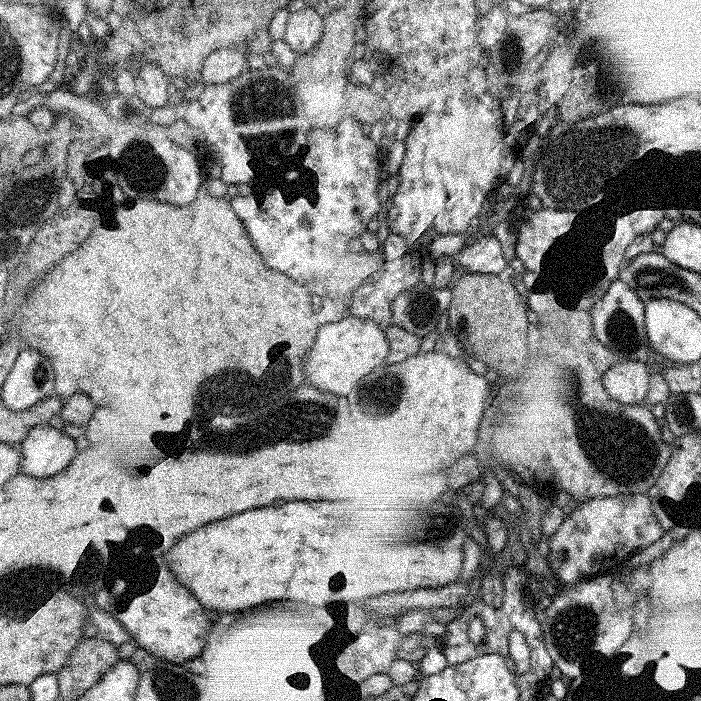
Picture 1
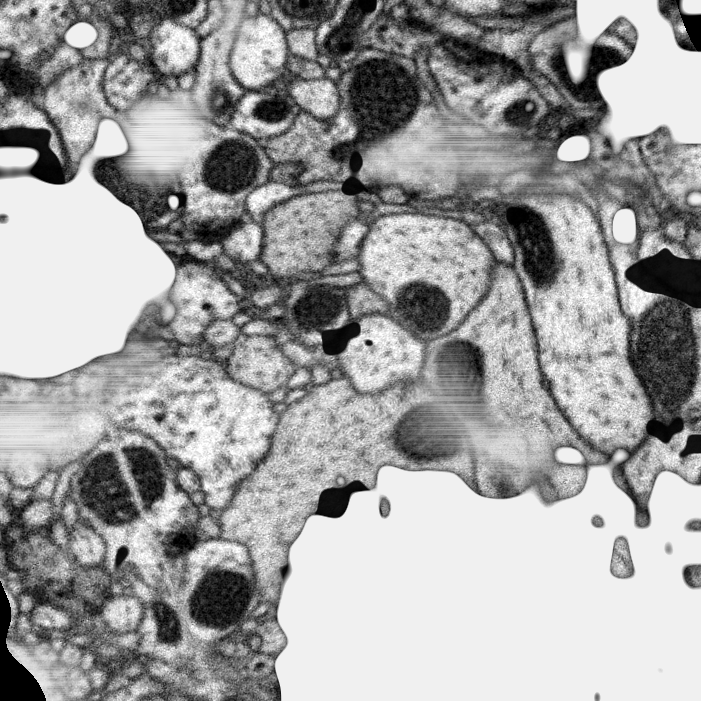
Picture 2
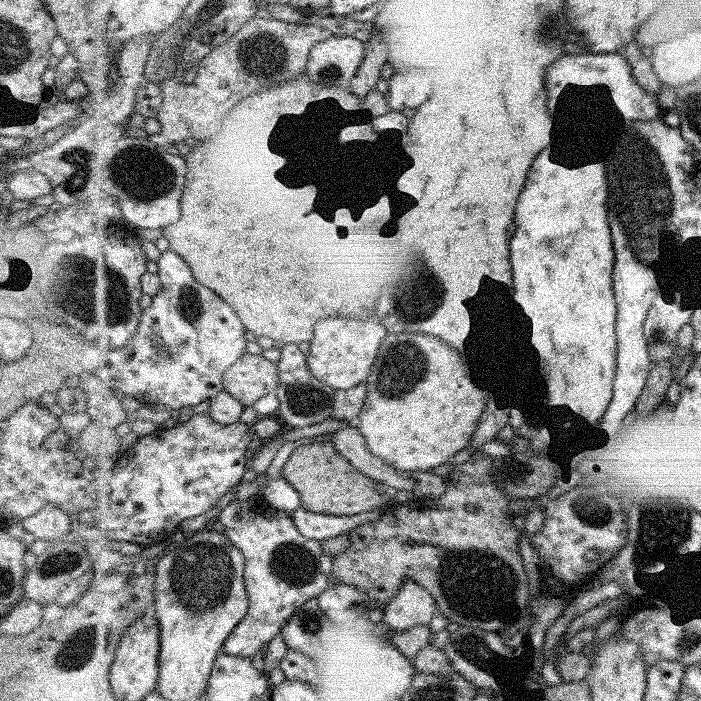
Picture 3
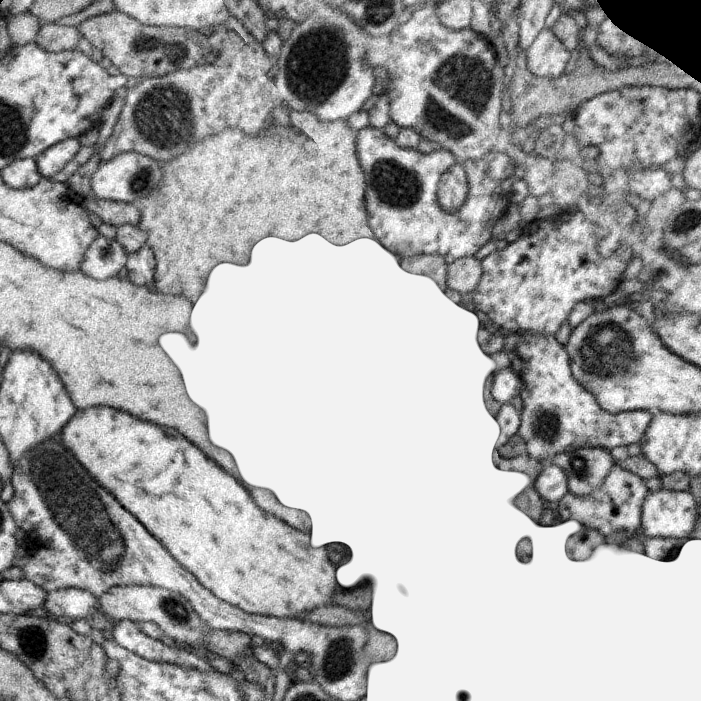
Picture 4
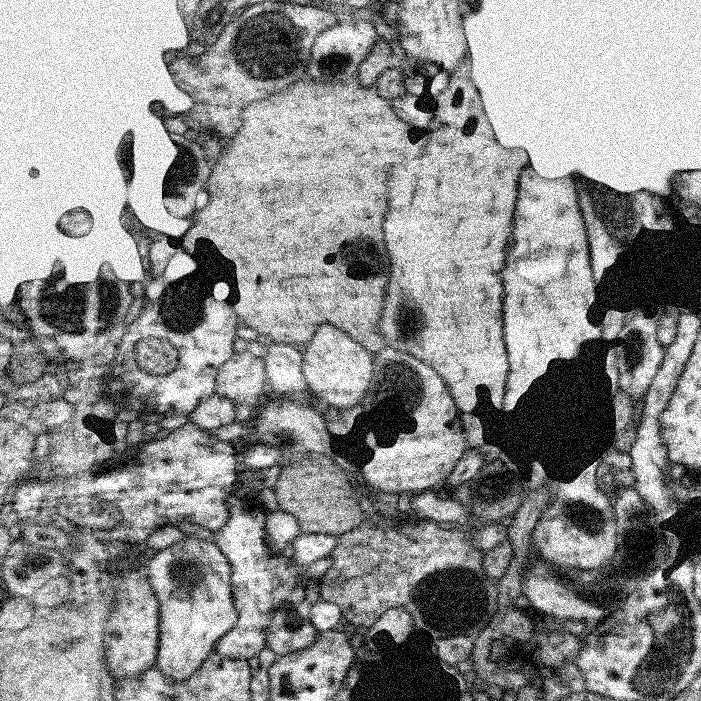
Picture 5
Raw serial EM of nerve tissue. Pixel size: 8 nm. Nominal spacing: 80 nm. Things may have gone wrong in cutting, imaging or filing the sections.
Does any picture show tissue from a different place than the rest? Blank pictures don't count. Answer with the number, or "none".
none

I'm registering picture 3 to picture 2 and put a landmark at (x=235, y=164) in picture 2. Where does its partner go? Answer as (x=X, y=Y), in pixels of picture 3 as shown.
(x=303, y=566)

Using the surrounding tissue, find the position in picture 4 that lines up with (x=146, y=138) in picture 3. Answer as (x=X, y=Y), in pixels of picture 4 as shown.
(x=284, y=42)

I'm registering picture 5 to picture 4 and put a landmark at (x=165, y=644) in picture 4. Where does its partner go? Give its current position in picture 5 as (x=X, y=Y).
(x=668, y=353)

